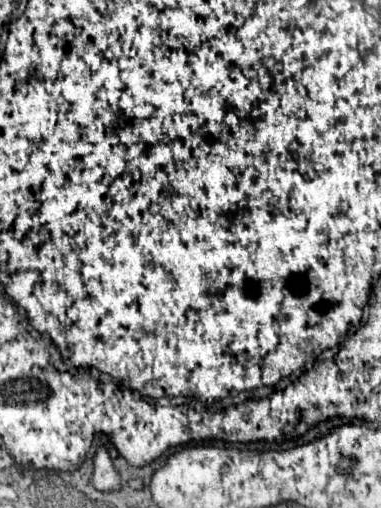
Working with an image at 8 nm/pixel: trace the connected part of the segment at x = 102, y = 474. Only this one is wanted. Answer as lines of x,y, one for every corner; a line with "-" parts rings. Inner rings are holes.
99,446
95,452
95,472
93,472
93,484
97,490
117,490
119,488
119,476
111,464
109,452
105,446

